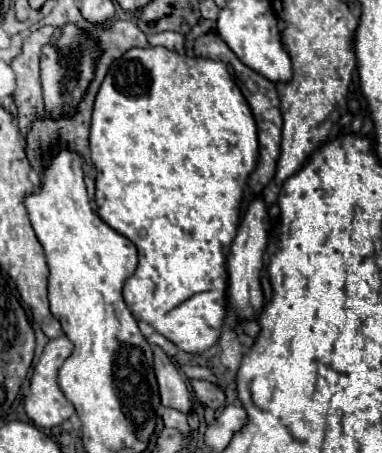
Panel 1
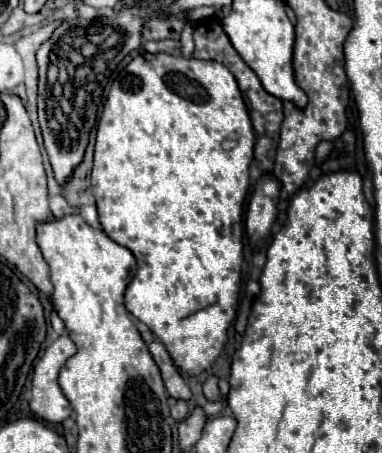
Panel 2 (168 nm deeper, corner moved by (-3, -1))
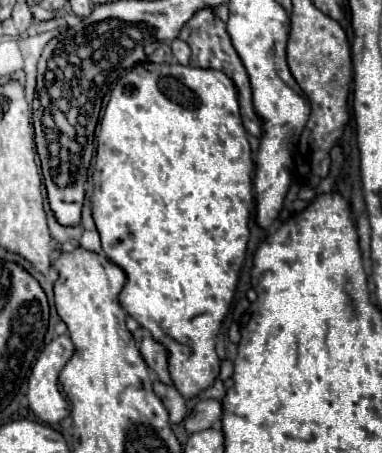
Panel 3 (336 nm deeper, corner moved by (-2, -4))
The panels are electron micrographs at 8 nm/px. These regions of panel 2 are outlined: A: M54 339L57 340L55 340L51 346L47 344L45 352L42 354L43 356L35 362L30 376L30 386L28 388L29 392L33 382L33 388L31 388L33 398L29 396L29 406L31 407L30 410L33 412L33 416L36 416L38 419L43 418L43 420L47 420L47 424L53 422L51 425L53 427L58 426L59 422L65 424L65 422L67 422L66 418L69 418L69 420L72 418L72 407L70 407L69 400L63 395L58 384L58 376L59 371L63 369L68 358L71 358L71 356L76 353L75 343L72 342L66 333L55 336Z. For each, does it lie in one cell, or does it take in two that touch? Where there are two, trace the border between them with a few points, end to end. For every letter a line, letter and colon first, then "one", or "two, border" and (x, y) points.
A: one

